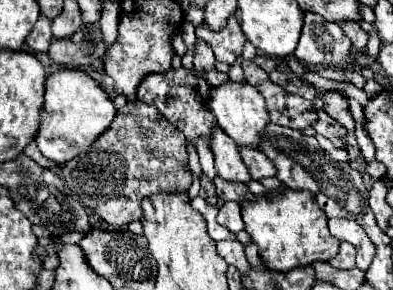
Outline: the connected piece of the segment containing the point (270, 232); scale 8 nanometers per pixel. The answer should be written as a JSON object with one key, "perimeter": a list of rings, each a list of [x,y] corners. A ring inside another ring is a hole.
{"perimeter":[[[283,190],[257,198],[255,202],[243,202],[243,222],[251,240],[259,248],[259,256],[269,270],[285,274],[293,268],[313,266],[317,262],[329,262],[337,250],[339,240],[329,234],[327,216],[317,206],[313,194],[301,190]]]}

